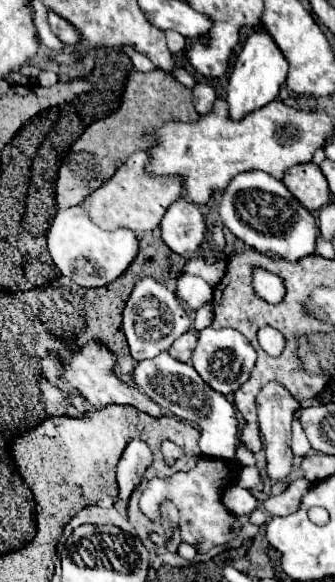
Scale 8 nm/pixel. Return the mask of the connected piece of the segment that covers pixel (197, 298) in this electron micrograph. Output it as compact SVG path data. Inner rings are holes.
M183 275L177 281L177 291L175 293L177 293L177 297L181 297L181 301L189 309L197 311L203 303L207 303L211 299L213 289L209 287L207 281L203 281L197 275Z

